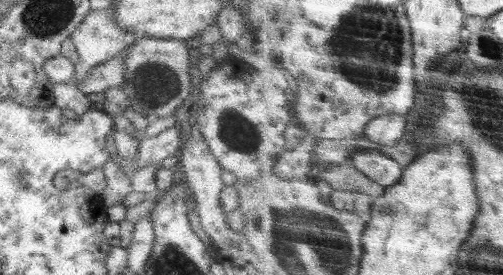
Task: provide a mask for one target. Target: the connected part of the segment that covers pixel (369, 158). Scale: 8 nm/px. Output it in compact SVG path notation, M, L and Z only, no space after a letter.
M379 150L358 151L350 163L385 188L397 185L405 173L405 168L394 157Z

